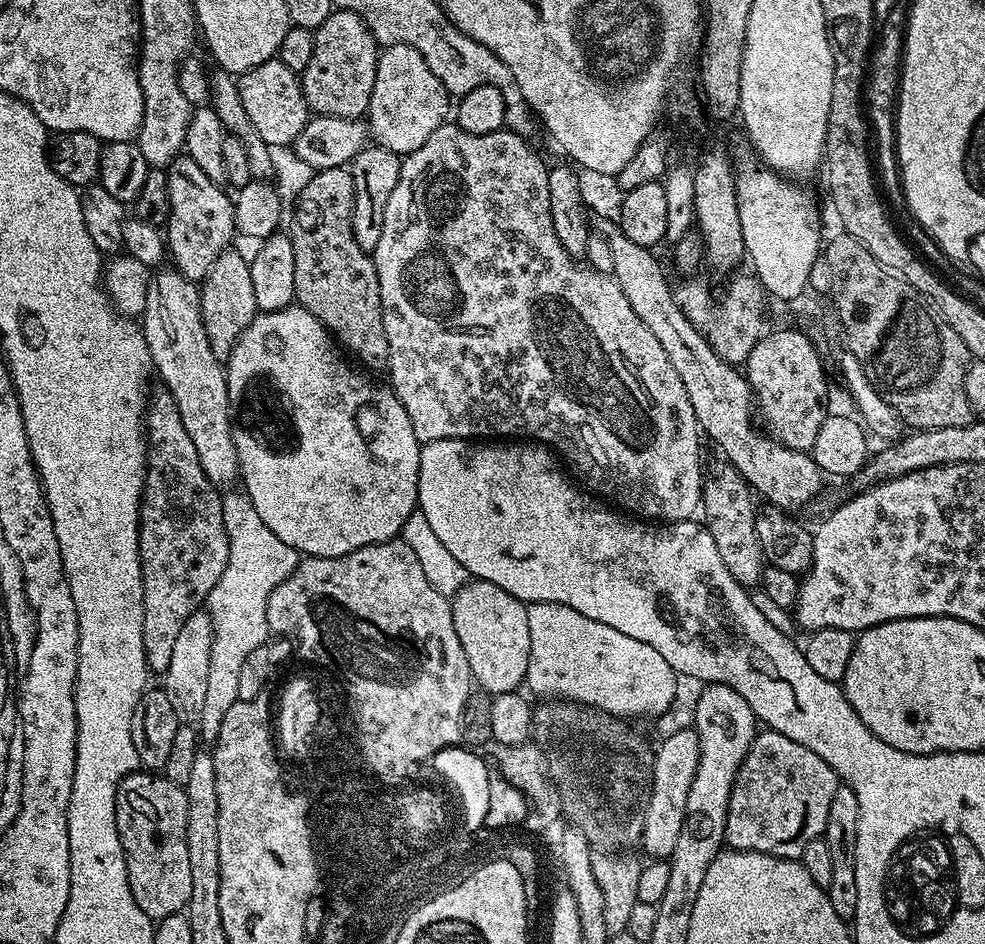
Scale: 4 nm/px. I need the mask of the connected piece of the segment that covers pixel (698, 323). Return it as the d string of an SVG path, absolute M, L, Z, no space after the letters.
M736 274L731 277L732 280L728 284L728 289L721 294L720 300L716 300L714 293L708 289L708 284L704 280L692 280L696 278L688 278L684 285L675 289L677 302L680 303L680 308L686 314L686 318L693 326L696 327L705 339L708 340L708 345L720 355L725 362L733 366L740 366L745 363L750 354L750 350L754 350L757 342L764 337L766 325L764 325L764 315L768 312L769 297L764 291L763 285L756 279L755 275L740 276Z

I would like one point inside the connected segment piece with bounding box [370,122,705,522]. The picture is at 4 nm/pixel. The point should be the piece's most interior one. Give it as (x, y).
(493, 331)

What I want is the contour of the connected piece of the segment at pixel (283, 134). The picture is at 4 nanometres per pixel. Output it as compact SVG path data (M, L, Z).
M273 58L262 62L262 66L254 66L249 72L243 73L238 83L242 106L250 117L250 122L254 122L254 130L262 134L264 141L276 150L283 144L295 145L298 134L302 134L310 119L310 109L300 88L300 76L280 59Z

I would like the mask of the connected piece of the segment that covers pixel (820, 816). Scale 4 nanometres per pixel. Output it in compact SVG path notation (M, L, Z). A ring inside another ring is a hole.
M771 730L757 731L728 798L724 842L737 852L799 858L806 842L823 837L838 777L814 750Z

